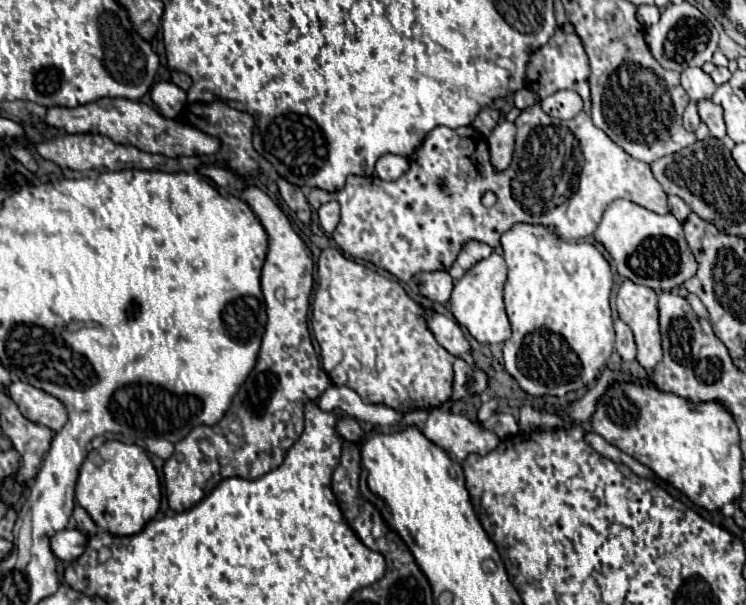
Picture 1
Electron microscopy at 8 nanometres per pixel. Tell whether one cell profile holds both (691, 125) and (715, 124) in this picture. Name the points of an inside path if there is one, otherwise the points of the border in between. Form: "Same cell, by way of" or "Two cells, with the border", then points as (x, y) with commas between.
Two cells, with the border (697, 104), (697, 112), (700, 116), (701, 122)

